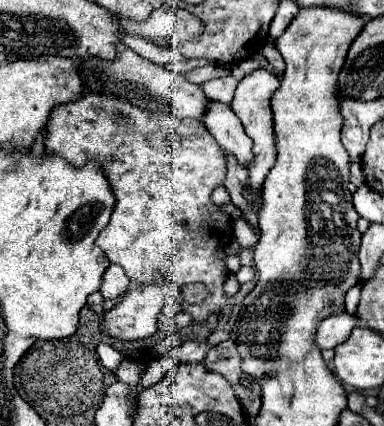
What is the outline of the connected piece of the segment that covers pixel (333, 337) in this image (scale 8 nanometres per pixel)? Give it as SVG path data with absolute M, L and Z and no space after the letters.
M340 312L336 316L326 318L316 334L316 344L326 350L326 348L336 348L344 340L348 340L350 332L358 326L358 318L348 312Z

